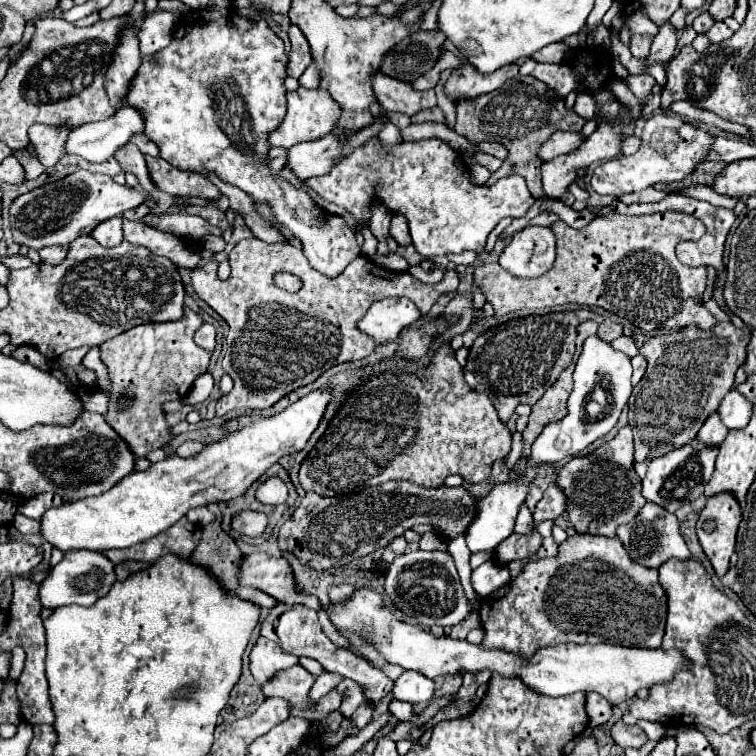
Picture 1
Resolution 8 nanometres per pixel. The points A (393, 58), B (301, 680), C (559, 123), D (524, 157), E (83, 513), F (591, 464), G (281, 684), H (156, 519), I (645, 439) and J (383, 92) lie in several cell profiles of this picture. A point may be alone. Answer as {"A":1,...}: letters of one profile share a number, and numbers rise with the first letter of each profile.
{"A":1,"B":2,"C":3,"D":3,"E":4,"F":5,"G":2,"H":4,"I":6,"J":7}

